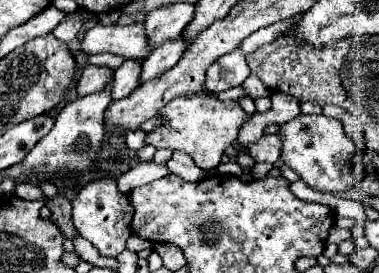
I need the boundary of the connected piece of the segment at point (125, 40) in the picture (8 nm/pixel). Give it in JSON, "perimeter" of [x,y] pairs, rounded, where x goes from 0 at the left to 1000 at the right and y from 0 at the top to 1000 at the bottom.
{"perimeter":[[[375,84],[348,92],[253,92],[237,114],[227,114],[216,143],[216,179],[227,194],[306,194],[332,216],[364,216],[391,209],[401,194],[401,172],[391,158],[391,136],[380,121]]]}

